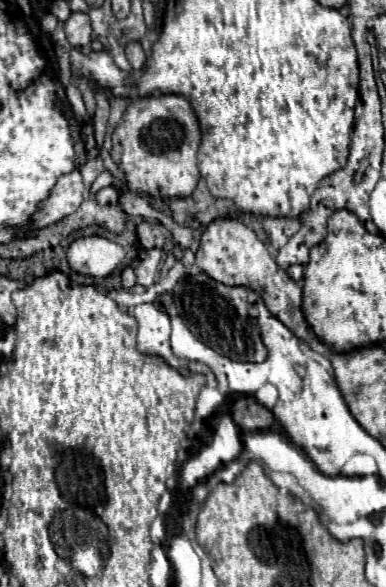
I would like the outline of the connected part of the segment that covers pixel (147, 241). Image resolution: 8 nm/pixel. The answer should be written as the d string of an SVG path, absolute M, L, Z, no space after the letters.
M142 222L138 226L138 238L142 248L150 250L150 248L162 248L164 246L164 234L158 228L160 224L152 224L152 222Z

